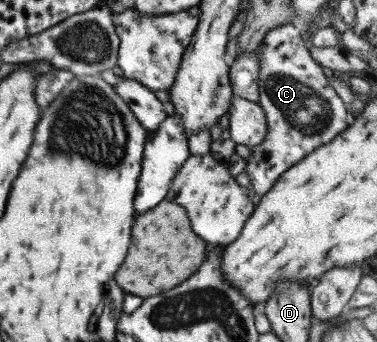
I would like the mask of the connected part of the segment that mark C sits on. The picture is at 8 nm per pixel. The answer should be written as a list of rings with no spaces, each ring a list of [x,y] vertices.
[[[294,23],[282,24],[262,37],[255,48],[258,57],[258,104],[266,119],[266,136],[250,147],[245,168],[251,193],[266,194],[275,180],[315,148],[330,142],[349,124],[345,106],[328,86],[321,67],[308,52],[308,41]]]

